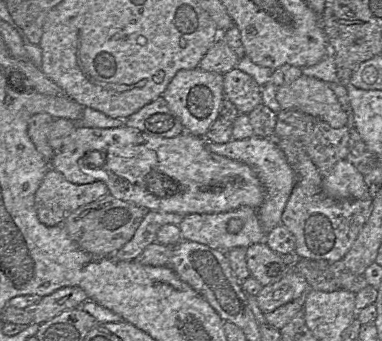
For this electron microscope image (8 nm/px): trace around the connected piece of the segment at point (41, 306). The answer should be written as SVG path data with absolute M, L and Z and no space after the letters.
M78 286L62 287L40 298L30 309L32 323L42 324L67 309L79 307L86 301L86 292Z

